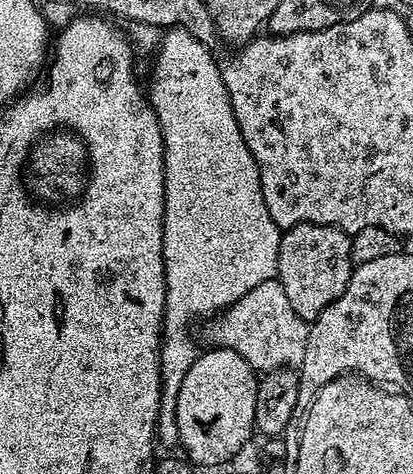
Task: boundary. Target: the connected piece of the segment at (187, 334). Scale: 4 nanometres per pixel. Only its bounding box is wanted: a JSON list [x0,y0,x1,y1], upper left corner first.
[148,25,283,447]

